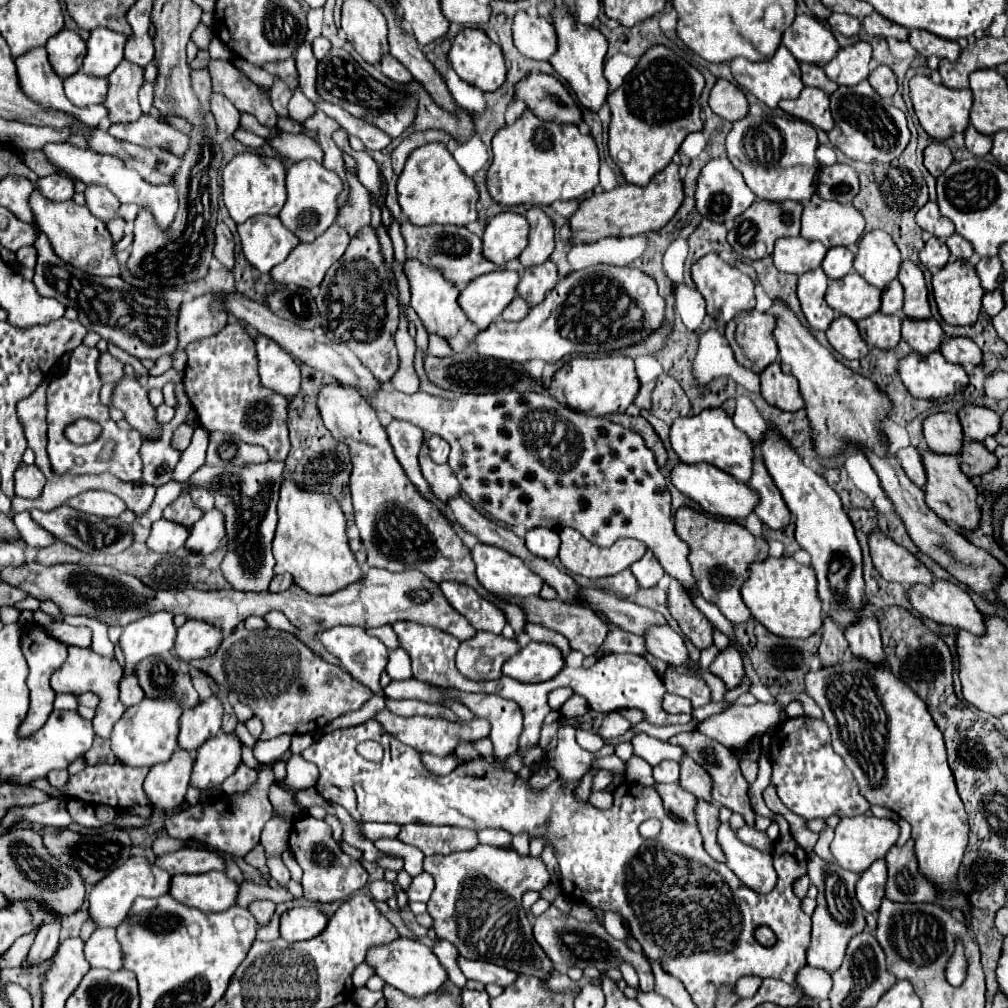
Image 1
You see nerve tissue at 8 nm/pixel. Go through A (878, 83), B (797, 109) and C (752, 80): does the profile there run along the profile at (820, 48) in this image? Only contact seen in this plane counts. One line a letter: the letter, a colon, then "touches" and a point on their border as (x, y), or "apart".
A: apart
B: apart
C: touches (790, 51)

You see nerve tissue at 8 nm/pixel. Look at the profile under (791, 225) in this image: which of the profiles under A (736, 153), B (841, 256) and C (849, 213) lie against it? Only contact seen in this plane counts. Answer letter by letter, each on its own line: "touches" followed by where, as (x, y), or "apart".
A: touches (780, 201)
B: apart
C: touches (800, 219)

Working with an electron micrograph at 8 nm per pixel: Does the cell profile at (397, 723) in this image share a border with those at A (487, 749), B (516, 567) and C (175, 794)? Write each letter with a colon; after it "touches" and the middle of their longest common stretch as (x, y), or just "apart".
A: touches (480, 738)
B: apart
C: apart

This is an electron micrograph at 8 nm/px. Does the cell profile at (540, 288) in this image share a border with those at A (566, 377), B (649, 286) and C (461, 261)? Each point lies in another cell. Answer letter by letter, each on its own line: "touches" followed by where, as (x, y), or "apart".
A: apart
B: touches (546, 296)
C: apart

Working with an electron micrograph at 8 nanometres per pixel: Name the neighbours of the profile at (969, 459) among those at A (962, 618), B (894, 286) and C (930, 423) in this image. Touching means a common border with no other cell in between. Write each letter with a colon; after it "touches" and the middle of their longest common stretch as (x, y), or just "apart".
A: apart
B: apart
C: touches (961, 447)

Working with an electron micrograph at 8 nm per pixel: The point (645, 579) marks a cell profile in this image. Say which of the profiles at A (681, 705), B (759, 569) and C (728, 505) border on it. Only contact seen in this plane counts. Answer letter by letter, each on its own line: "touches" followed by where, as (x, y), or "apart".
A: apart
B: apart
C: apart

